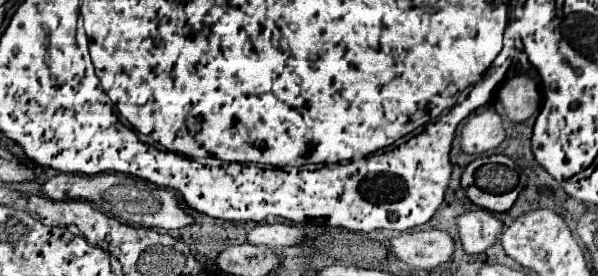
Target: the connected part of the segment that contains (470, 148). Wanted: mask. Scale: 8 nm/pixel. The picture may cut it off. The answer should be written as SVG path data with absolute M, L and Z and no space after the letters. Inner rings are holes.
M481 110L473 114L467 124L463 126L461 134L463 152L467 154L481 154L487 150L495 150L505 138L503 118L495 110Z

